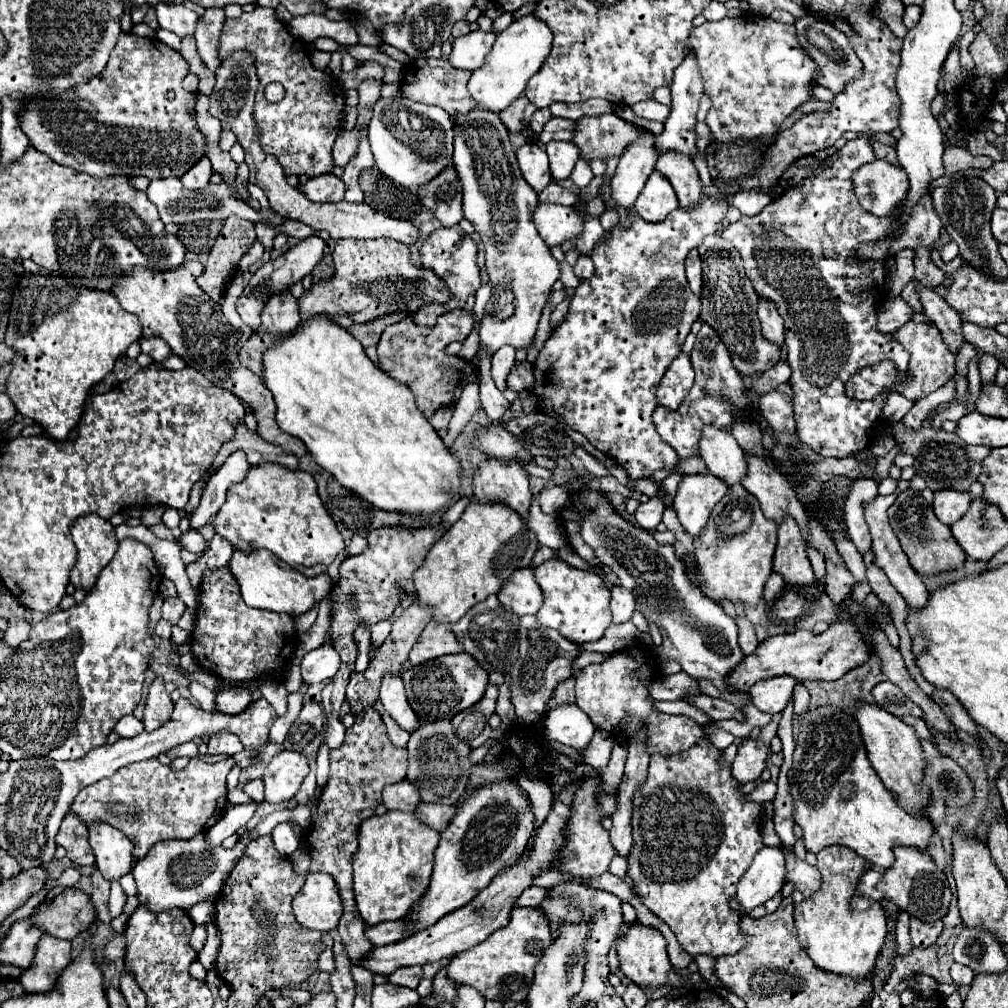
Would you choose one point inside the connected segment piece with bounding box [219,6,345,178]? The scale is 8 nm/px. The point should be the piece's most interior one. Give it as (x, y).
(299, 131)

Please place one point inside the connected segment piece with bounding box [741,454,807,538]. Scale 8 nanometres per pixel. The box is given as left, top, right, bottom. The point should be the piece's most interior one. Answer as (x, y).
(777, 498)

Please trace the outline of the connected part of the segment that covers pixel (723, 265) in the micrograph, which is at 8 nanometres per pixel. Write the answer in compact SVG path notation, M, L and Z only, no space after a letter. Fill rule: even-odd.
M719 234L705 236L703 244L699 246L699 256L703 264L703 290L701 290L701 320L707 322L727 346L733 366L739 374L753 374L765 372L779 362L781 350L773 346L773 342L765 342L761 336L759 320L757 320L757 304L759 298L745 274L743 260L733 244L723 240ZM737 308L739 318L737 318ZM755 334L755 338L753 338Z

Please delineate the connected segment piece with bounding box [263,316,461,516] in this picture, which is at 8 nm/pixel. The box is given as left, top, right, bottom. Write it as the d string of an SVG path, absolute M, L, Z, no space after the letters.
M329 316L303 320L291 336L267 348L263 352L263 368L263 384L273 394L279 428L303 440L315 462L363 500L383 510L429 516L451 498L451 492L459 490L459 460L443 446L443 440L421 414L409 386L379 370L367 358L361 342Z

